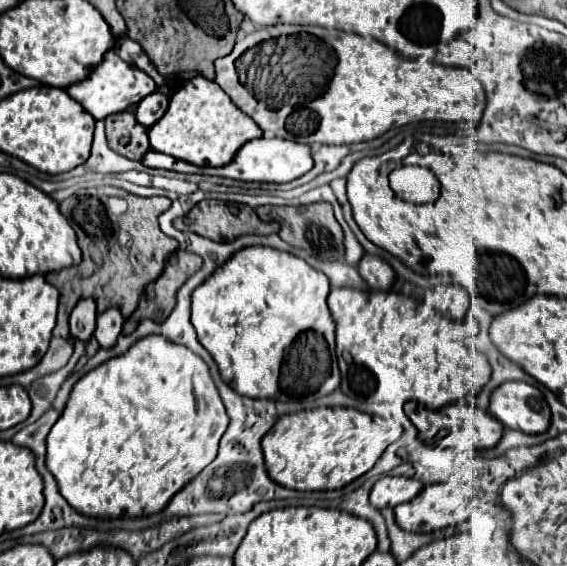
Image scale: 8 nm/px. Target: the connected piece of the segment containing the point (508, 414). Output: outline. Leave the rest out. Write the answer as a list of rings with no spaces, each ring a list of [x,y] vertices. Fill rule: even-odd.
[[[509,381],[499,385],[499,389],[491,395],[489,411],[505,427],[529,435],[545,433],[551,423],[551,411],[541,391],[525,381]]]

